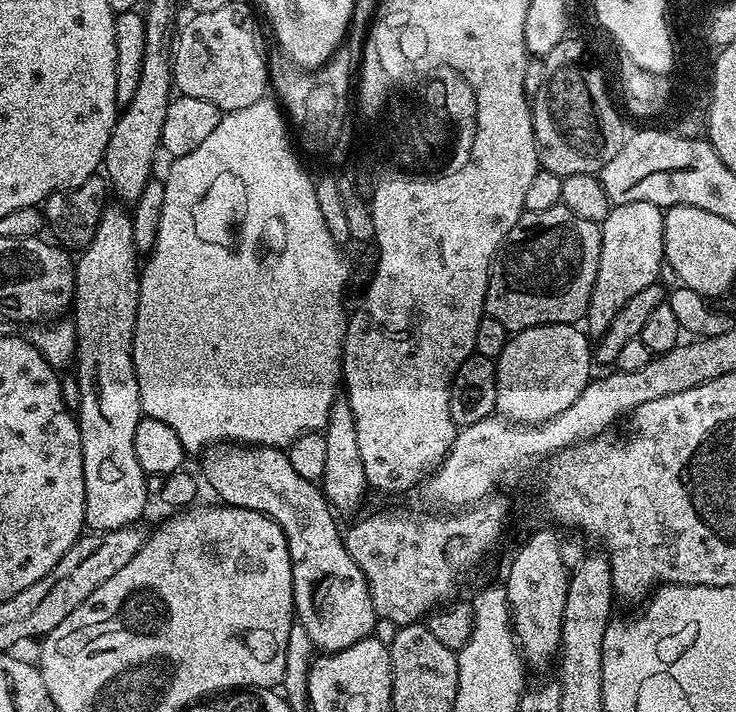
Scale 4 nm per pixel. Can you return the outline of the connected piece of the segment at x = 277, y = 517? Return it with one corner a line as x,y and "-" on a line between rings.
225,442
205,448
202,459
203,483
212,487
213,494
220,499
217,501
223,502
229,508
252,508
261,512
263,516
274,520
284,532
292,559
292,606
299,623
304,624
310,634
310,642
314,648
321,653
331,654
344,650
346,646
354,646
354,642
359,640
369,639
375,633
372,631
376,624
378,625
372,595
362,570
346,550
341,529
336,529
337,517
332,505
325,498
321,485
297,474
294,466
290,466
290,458
283,448
261,448

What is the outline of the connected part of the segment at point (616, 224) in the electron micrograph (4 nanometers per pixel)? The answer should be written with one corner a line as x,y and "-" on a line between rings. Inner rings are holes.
626,202
609,207
606,218
600,224
600,257
598,274
588,299
586,332
589,337
599,338
614,322
614,314
646,286
657,283
660,264
665,263
662,226
664,212
650,202

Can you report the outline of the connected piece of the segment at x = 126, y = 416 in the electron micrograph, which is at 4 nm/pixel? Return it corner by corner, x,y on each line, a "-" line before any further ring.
105,207
90,246
86,246
79,253
80,260
78,256
75,261
76,294
70,309
71,315
76,315
74,375
81,395
78,423
82,438
82,470
86,482
84,523
93,532
109,532
135,525
150,499
146,473
142,466
138,466
138,454
134,454
134,430
142,419
142,413
138,378
132,361
132,335
136,329
142,268
139,263
136,265
138,253
134,246
131,215
112,207

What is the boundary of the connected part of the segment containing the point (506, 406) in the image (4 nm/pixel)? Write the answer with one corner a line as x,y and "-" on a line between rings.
539,324
515,333
496,360
496,412
513,424
541,424
562,414
593,379
594,352
589,337
576,324

